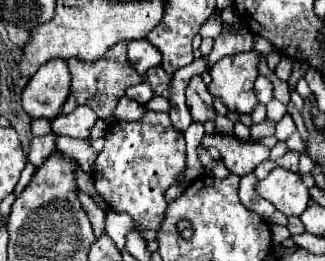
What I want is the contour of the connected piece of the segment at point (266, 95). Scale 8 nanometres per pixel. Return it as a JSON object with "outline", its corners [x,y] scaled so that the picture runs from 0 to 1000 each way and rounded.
{"outline":[[[794,291],[788,322],[782,322],[782,360],[788,360],[788,375],[794,375],[800,391],[825,398],[825,391],[837,383],[837,322],[831,322],[812,291]]]}

